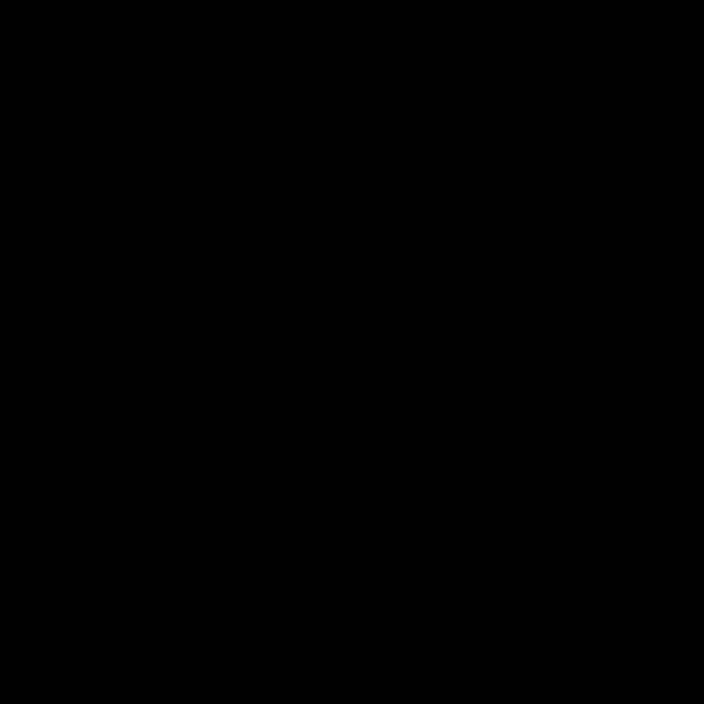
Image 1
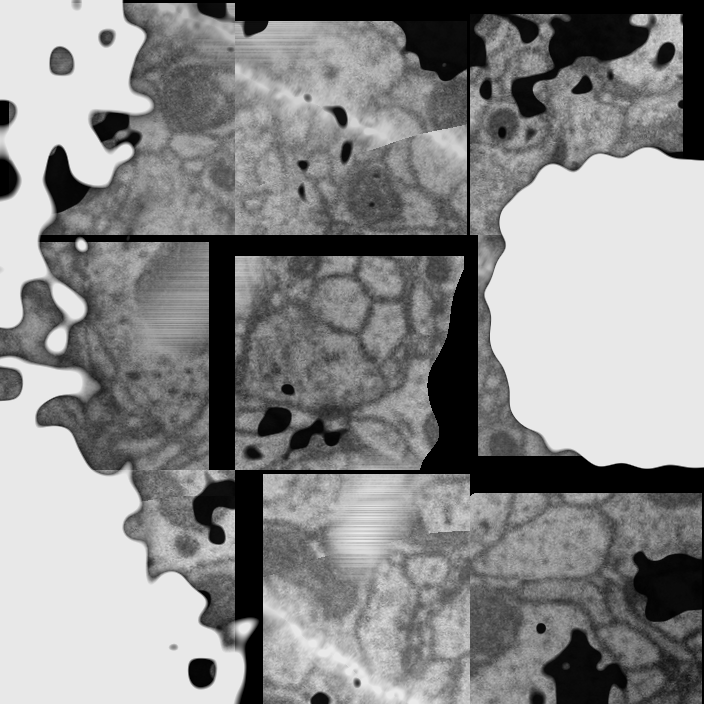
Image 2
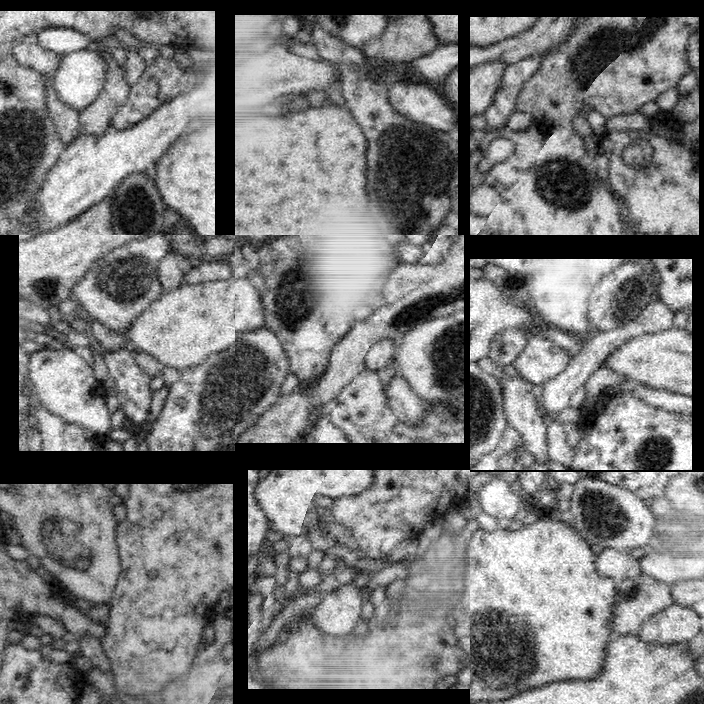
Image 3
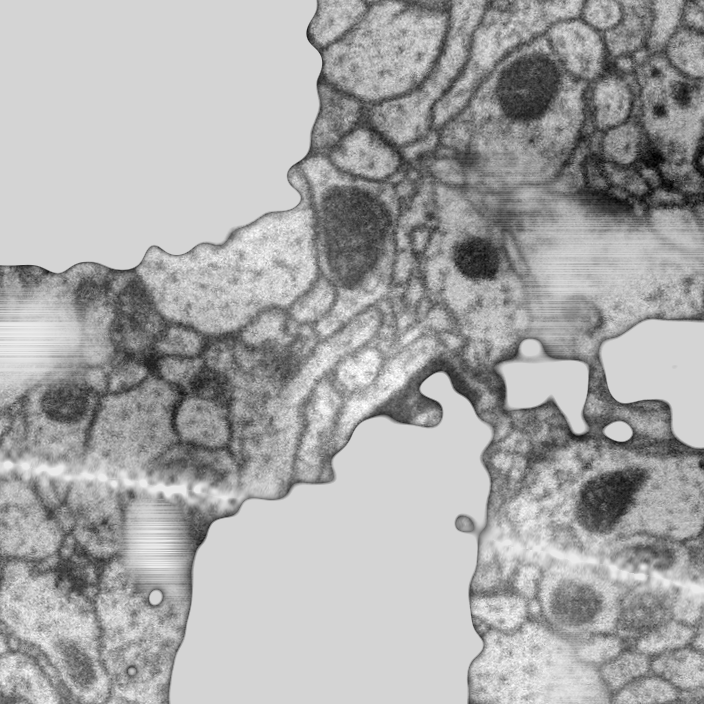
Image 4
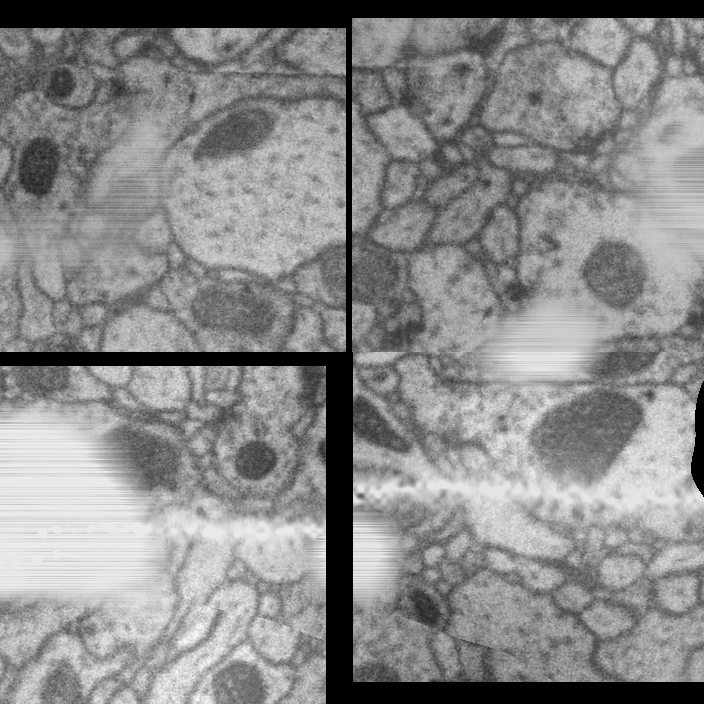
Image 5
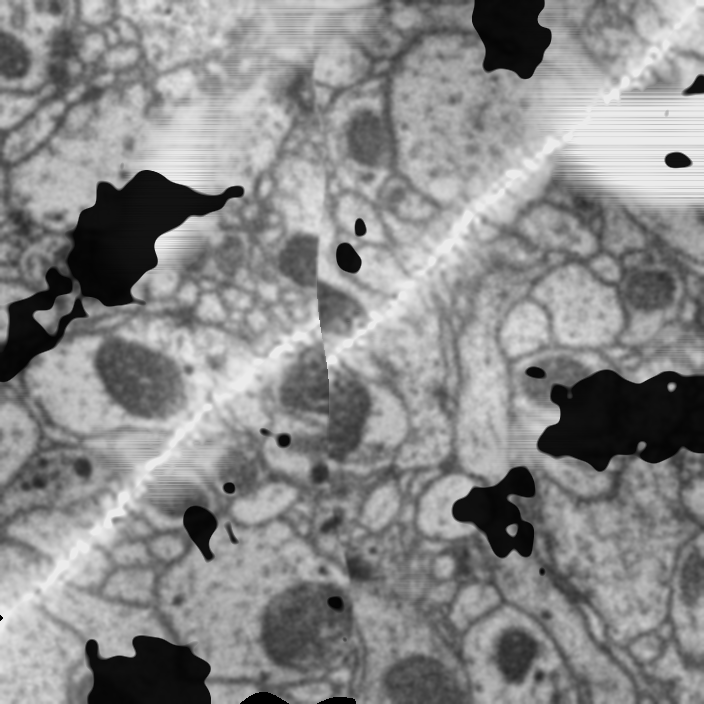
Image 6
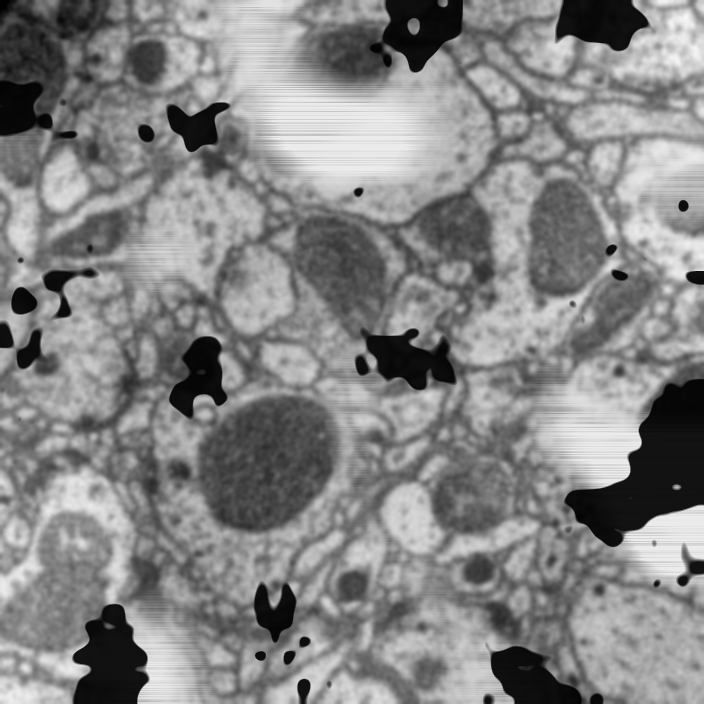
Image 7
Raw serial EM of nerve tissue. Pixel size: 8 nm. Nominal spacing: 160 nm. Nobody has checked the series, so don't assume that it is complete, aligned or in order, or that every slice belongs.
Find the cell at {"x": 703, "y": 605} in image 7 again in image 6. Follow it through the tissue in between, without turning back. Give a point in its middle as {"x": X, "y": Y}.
{"x": 135, "y": 586}

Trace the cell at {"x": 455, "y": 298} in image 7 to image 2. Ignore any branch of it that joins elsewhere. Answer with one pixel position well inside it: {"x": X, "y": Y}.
{"x": 384, "y": 628}

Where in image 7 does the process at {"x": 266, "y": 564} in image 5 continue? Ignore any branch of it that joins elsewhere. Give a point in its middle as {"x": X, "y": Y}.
{"x": 407, "y": 511}

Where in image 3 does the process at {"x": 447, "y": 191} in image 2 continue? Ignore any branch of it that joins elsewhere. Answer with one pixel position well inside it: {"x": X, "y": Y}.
{"x": 185, "y": 326}

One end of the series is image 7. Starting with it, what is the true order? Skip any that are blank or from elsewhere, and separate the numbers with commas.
7, 2, 5, 6, 4, 3

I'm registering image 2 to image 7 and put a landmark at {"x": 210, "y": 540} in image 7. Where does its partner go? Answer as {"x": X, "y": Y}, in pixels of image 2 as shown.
{"x": 150, "y": 370}

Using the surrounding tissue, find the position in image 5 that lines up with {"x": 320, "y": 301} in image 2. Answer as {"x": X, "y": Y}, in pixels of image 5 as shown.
{"x": 586, "y": 38}

